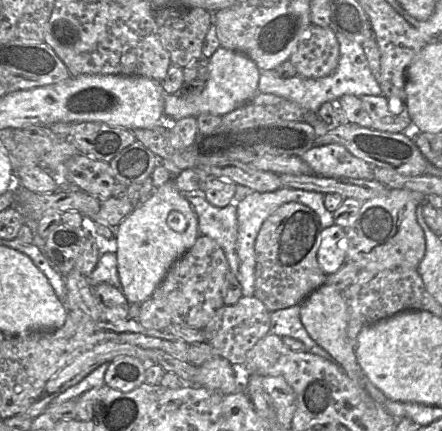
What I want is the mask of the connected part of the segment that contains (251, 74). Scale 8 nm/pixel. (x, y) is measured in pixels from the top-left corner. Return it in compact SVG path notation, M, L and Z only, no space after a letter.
M220 46L210 57L209 77L201 94L190 96L186 99L180 97L178 94L165 95L165 129L167 129L167 125L172 121L184 117L197 117L203 113L223 116L243 106L259 93L259 76L260 69L249 57Z

